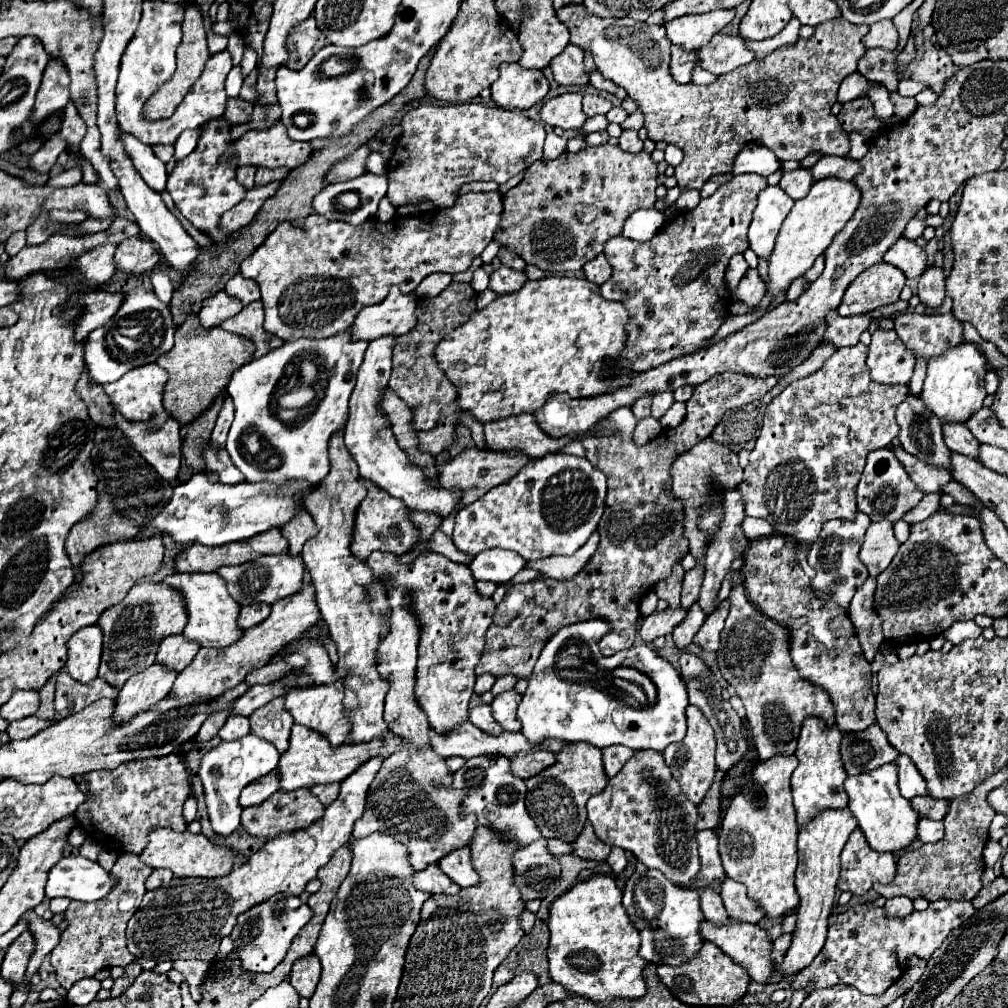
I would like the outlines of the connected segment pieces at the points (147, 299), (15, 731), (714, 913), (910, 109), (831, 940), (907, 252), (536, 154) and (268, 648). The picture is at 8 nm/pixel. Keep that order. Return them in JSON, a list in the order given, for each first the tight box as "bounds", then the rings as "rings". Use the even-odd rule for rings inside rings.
[{"bounds":[86,290,174,384],"rings":[[[132,290],[126,294],[124,304],[120,306],[120,312],[116,316],[92,330],[88,334],[88,348],[86,348],[86,368],[88,368],[88,378],[96,384],[106,384],[114,382],[120,376],[124,376],[128,370],[136,366],[144,366],[148,362],[154,362],[160,354],[168,352],[174,346],[174,322],[170,316],[170,308],[166,304],[160,304],[156,300],[156,294],[150,290]],[[130,328],[130,330],[128,330]],[[130,332],[130,336],[126,334]],[[128,340],[128,342],[122,342]]]},{"bounds":[6,716,52,740],"rings":[[[28,716],[28,718],[24,718],[24,720],[8,722],[6,734],[10,736],[10,740],[20,740],[20,738],[34,736],[36,732],[40,732],[40,730],[46,728],[48,724],[52,724],[52,720],[40,720],[40,718],[36,718],[36,716]]]},{"bounds":[696,886,728,924],"rings":[[[710,886],[696,888],[696,890],[700,894],[700,908],[704,912],[704,918],[724,924],[724,920],[728,920],[728,914],[724,912],[724,904],[720,900],[720,894],[716,890],[712,890]]]},{"bounds":[889,92,918,118],"rings":[[[889,92],[889,96],[895,106],[894,115],[898,118],[908,118],[918,107],[914,97],[902,97],[897,92]]]},{"bounds":[792,898,972,994],"rings":[[[938,898],[922,912],[914,910],[904,918],[886,918],[884,908],[856,906],[840,914],[830,916],[828,938],[814,962],[802,968],[792,978],[792,988],[818,990],[836,984],[850,984],[862,994],[882,994],[900,974],[908,968],[908,956],[916,954],[924,960],[944,942],[944,936],[956,926],[960,926],[968,916],[972,916],[972,902]]]},{"bounds":[884,236,926,278],"rings":[[[900,236],[884,254],[884,262],[900,268],[908,278],[918,278],[926,268],[926,252],[914,240]]]},{"bounds":[388,104,546,208],"rings":[[[458,104],[458,106],[420,106],[412,108],[402,118],[402,136],[396,144],[394,156],[388,162],[388,198],[398,208],[404,204],[416,204],[418,200],[430,200],[438,208],[448,208],[456,200],[456,192],[462,184],[474,180],[494,180],[498,184],[508,182],[516,174],[524,172],[532,162],[542,158],[542,146],[546,128],[518,110],[504,110],[484,104]]]},{"bounds":[170,588,320,698],"rings":[[[304,588],[284,600],[272,604],[270,616],[252,628],[242,630],[240,640],[226,648],[200,648],[196,658],[188,668],[184,668],[172,684],[170,698],[184,698],[184,696],[200,696],[200,698],[218,698],[228,688],[240,684],[250,668],[264,666],[274,654],[278,654],[284,644],[292,642],[300,632],[310,630],[320,620],[320,612],[316,608],[314,588]]]}]

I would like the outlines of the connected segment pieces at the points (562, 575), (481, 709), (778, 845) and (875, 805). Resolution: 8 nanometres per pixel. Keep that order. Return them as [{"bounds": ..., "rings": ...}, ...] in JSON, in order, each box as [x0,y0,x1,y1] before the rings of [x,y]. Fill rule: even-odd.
[{"bounds":[526,534,598,580],"rings":[[[598,534],[588,538],[584,548],[580,548],[580,552],[576,552],[572,556],[554,556],[554,558],[542,558],[542,560],[528,560],[526,568],[534,568],[540,574],[556,578],[556,580],[568,580],[576,572],[580,572],[580,568],[588,562],[588,558],[592,556],[592,550],[596,550],[596,546],[598,546]]]},{"bounds":[470,694,504,736],"rings":[[[474,694],[472,700],[470,700],[470,720],[484,732],[488,732],[490,736],[498,736],[504,732],[504,728],[492,718],[492,712],[490,712],[490,706],[486,704],[480,704],[478,702],[478,696]]]},{"bounds":[720,756,798,920],"rings":[[[774,756],[760,762],[752,774],[752,788],[732,798],[720,824],[720,858],[728,878],[748,888],[748,898],[764,910],[766,918],[776,920],[798,906],[794,888],[796,870],[796,810],[790,794],[790,774],[798,760],[794,756]]]},{"bounds":[844,764,920,852],"rings":[[[884,764],[876,770],[848,776],[844,790],[850,798],[848,808],[858,822],[858,828],[864,832],[868,844],[876,852],[896,852],[906,848],[916,838],[916,820],[920,818],[908,800],[904,800],[896,788],[896,766]]]}]

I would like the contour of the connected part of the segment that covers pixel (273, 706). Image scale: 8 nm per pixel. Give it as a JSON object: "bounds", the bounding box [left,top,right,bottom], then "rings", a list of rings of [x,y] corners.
{"bounds":[250,696,294,752],"rings":[[[284,696],[270,700],[262,708],[254,710],[250,716],[250,732],[260,736],[262,740],[272,742],[278,752],[288,748],[288,736],[294,720],[290,712],[284,708]]]}

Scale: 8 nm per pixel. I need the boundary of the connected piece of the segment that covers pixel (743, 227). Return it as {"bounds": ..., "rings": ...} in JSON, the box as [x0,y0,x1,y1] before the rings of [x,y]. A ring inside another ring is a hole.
{"bounds":[600,174,768,372],"rings":[[[738,174],[738,176],[732,176],[730,182],[722,184],[712,196],[708,198],[702,198],[700,204],[694,208],[694,210],[686,210],[686,212],[680,212],[674,216],[672,222],[666,222],[660,232],[648,240],[648,242],[636,242],[636,240],[630,240],[630,238],[610,238],[606,242],[606,248],[604,248],[604,254],[612,266],[612,276],[600,286],[600,292],[604,298],[608,300],[620,300],[626,304],[630,316],[634,322],[628,324],[628,344],[624,348],[624,356],[628,356],[628,360],[634,362],[634,368],[636,372],[644,372],[644,370],[650,370],[650,368],[656,368],[672,358],[678,358],[680,354],[688,354],[688,352],[694,352],[698,348],[702,348],[706,344],[706,340],[710,340],[714,334],[716,334],[716,324],[720,324],[720,312],[724,312],[724,308],[728,308],[728,300],[730,300],[730,290],[724,282],[724,272],[726,272],[726,266],[728,266],[728,260],[738,254],[738,252],[744,252],[748,248],[748,238],[746,238],[746,232],[748,232],[748,224],[752,220],[752,212],[756,208],[756,196],[760,190],[764,190],[768,186],[768,180],[758,176],[758,174]]]}

